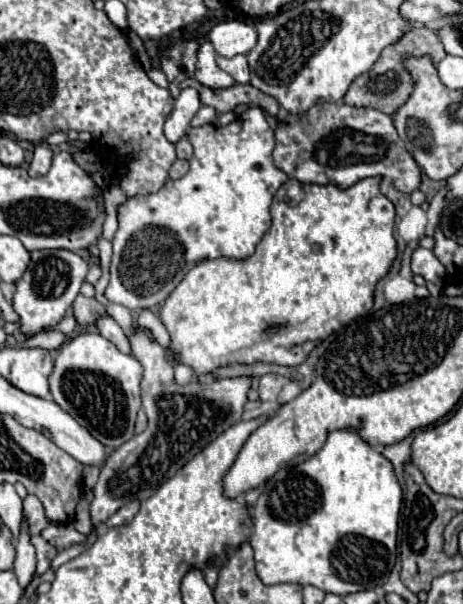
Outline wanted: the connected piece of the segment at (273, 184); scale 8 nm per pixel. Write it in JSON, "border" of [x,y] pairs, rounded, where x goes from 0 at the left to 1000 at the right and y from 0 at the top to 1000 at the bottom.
{"border":[[[540,177],[488,210],[419,210],[410,214],[406,230],[415,233],[419,257],[410,260],[410,283],[393,296],[363,296],[346,316],[294,323],[255,339],[255,382],[242,396],[246,422],[229,492],[281,515],[346,505],[402,459],[402,452],[441,429],[536,429],[587,373],[583,339],[592,320],[622,300],[622,290],[587,270],[592,217],[575,204],[562,177]]]}

